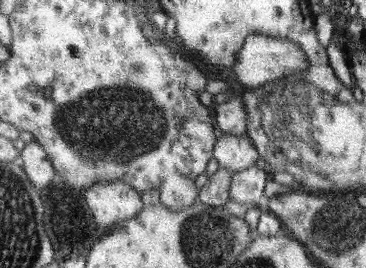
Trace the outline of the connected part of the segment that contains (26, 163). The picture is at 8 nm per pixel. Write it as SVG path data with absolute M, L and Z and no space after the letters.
M33 139L23 148L19 161L36 187L46 187L54 181L56 168L50 154L38 140Z

